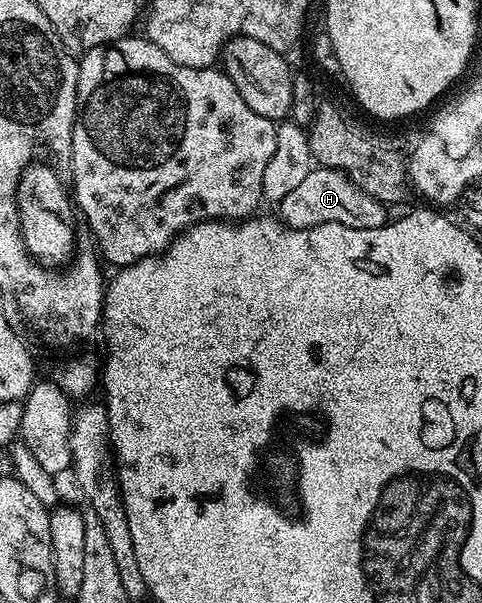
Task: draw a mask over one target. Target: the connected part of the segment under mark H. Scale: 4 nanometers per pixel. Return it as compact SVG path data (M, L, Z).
M320 166L314 167L296 190L291 190L287 198L279 201L279 208L279 219L287 228L314 228L327 222L339 222L359 230L371 230L387 223L384 203L359 190L359 186L355 186L355 182L351 182L343 173Z

